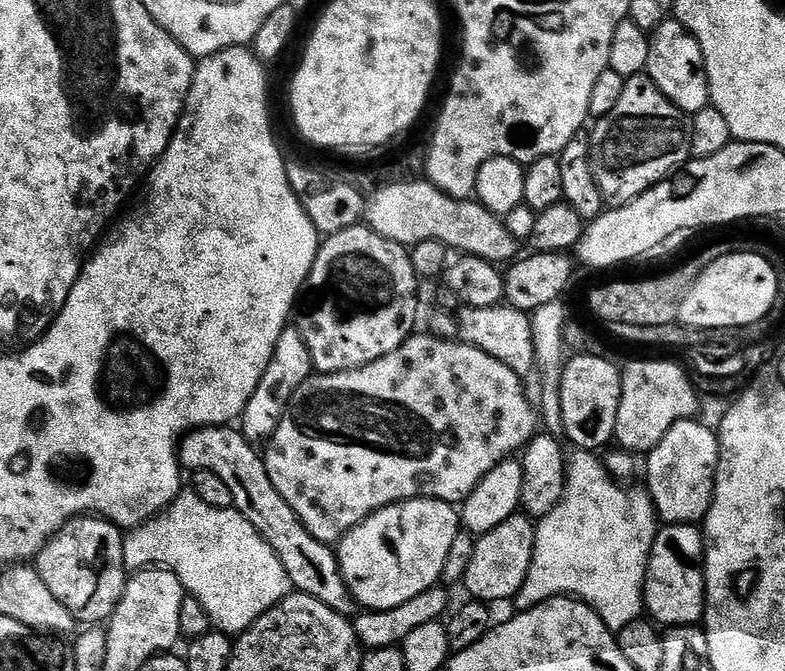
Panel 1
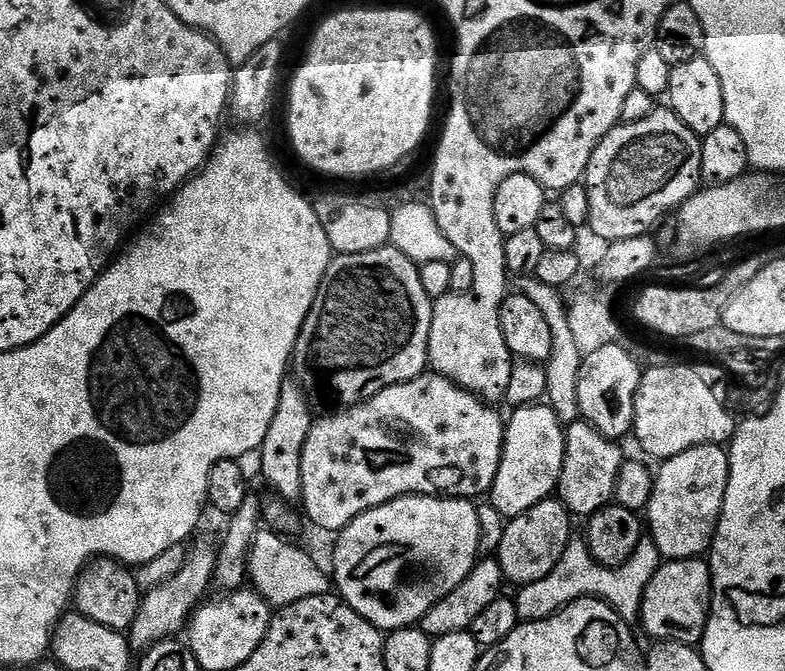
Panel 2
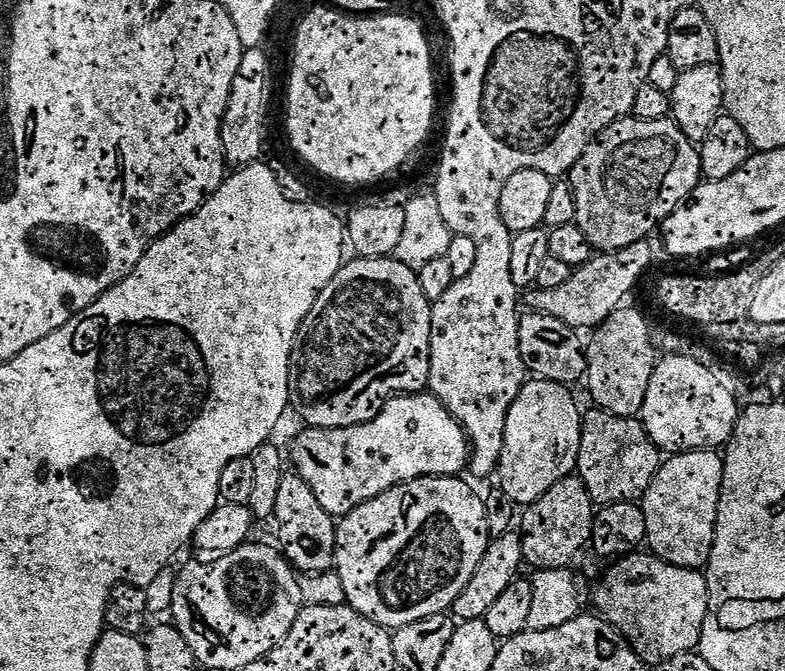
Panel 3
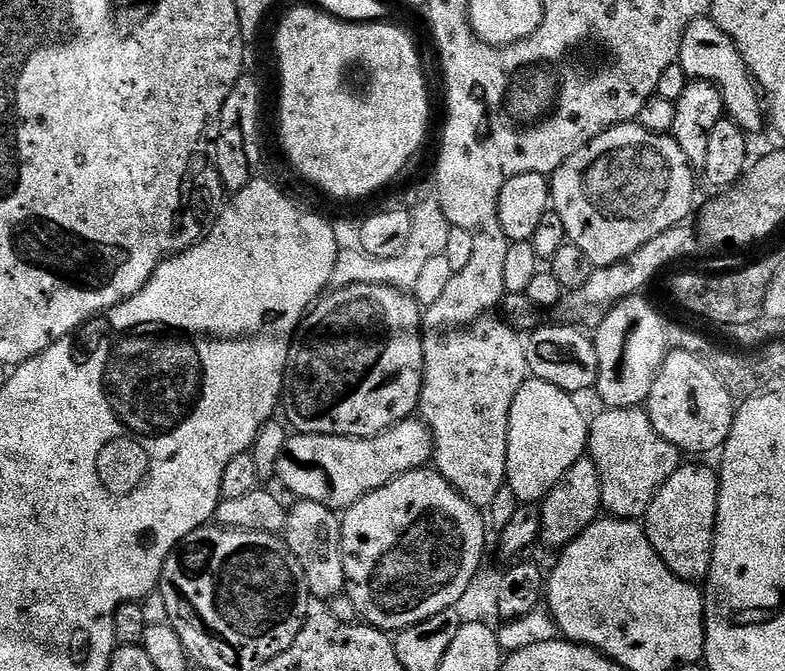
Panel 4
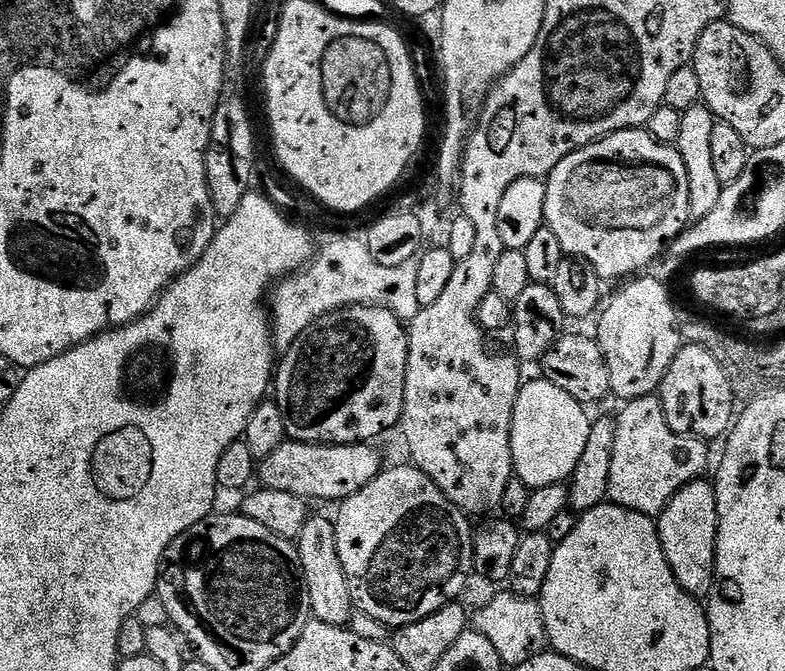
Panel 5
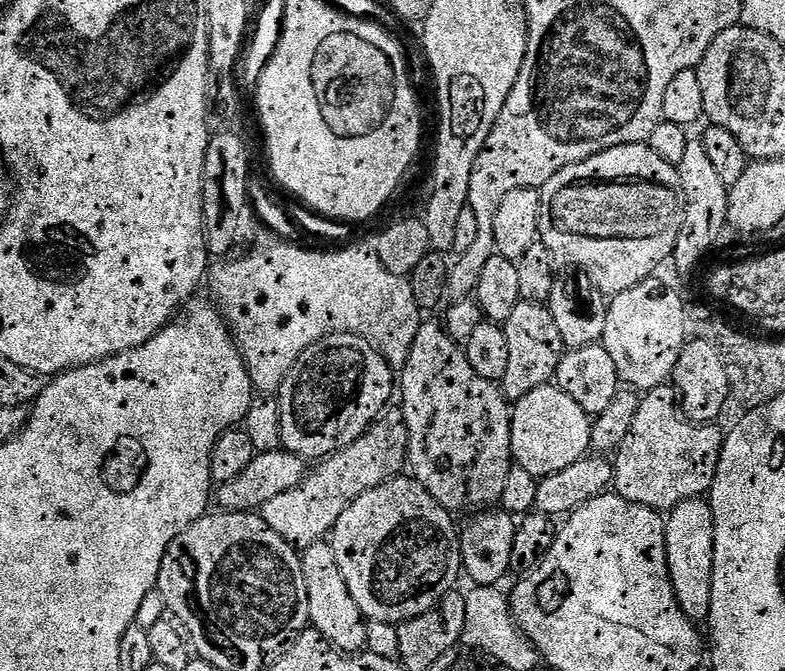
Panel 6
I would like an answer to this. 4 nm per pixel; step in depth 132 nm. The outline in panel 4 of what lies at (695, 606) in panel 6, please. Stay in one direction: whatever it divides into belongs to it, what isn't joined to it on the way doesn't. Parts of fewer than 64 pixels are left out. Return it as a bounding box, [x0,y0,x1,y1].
[642,463,720,582]

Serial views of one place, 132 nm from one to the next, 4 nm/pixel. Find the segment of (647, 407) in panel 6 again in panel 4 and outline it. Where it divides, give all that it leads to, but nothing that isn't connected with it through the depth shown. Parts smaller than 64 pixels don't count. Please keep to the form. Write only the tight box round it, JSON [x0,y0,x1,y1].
[587,408,682,521]

